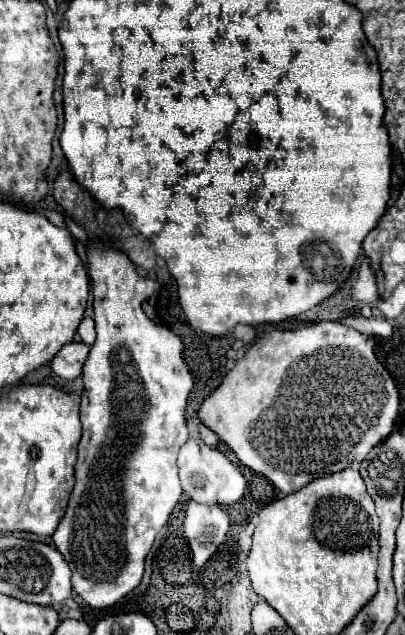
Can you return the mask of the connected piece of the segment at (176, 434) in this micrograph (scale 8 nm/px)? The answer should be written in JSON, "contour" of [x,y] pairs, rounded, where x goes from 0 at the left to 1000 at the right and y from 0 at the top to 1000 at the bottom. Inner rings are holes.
{"contour":[[[220,384],[220,435],[230,444],[230,504],[240,535],[225,545],[220,564],[205,576],[210,614],[200,620],[200,668],[205,687],[195,693],[195,718],[185,731],[185,765],[170,781],[165,806],[151,816],[131,854],[136,863],[165,882],[180,907],[180,929],[225,957],[269,957],[304,939],[333,929],[353,910],[353,885],[388,838],[417,822],[427,800],[447,784],[447,762],[437,750],[437,712],[467,690],[457,668],[457,639],[477,611],[477,595],[452,567],[452,539],[422,520],[383,510],[348,488],[348,476],[383,457],[378,444],[353,438],[323,409],[299,397],[259,384]],[[284,554],[309,554],[328,576],[338,576],[338,602],[294,602],[323,595],[323,576],[304,573],[304,564],[279,564]]]}

